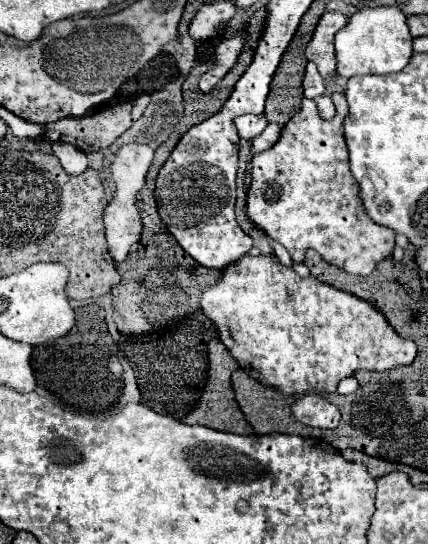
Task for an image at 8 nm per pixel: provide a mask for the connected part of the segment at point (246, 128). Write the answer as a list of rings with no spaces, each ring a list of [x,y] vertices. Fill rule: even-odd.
[[[260,114],[260,116],[238,116],[236,118],[238,134],[240,134],[240,138],[246,138],[246,140],[254,140],[266,126],[268,126],[268,122],[264,120],[264,114]]]

